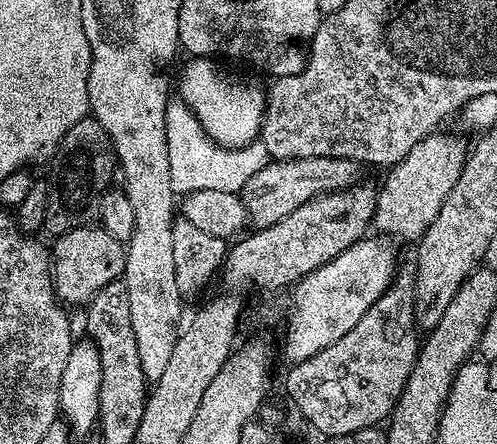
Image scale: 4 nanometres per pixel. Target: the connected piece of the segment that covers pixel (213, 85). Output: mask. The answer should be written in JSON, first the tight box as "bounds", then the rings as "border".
{"bounds":[177,56,267,148],"border":[[[195,56],[177,78],[178,97],[190,108],[204,132],[218,146],[238,148],[256,141],[263,129],[263,113],[267,107],[264,87],[259,87],[251,78],[230,74],[218,66],[218,61],[207,56]]]}

